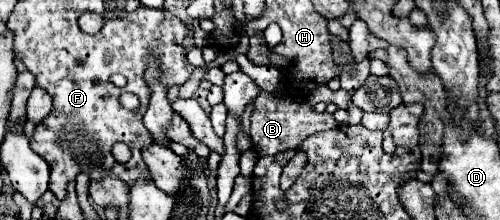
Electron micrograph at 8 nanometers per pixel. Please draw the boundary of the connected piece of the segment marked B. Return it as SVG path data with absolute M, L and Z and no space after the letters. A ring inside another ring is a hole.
M262 90L254 100L254 112L252 112L252 126L250 126L250 138L252 148L258 156L274 156L286 150L296 150L308 136L338 128L338 122L328 112L314 112L314 108L306 100L294 100L294 98L278 98L272 92Z

